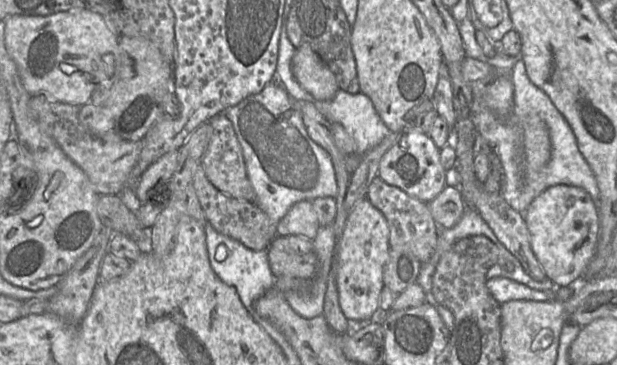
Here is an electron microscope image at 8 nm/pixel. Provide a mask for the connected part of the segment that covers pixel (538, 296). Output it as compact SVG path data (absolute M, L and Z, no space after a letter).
M493 277L487 280L487 288L501 305L510 300L555 300L553 292L532 289L506 277Z

